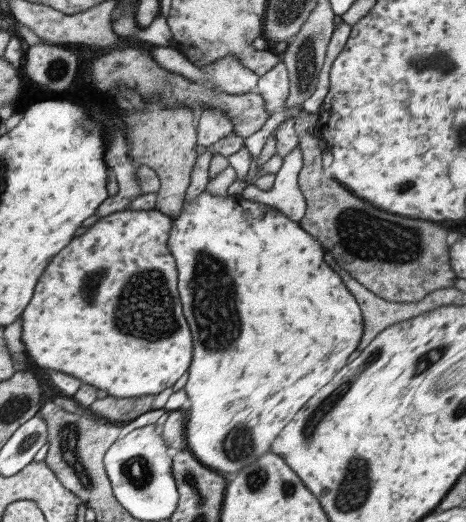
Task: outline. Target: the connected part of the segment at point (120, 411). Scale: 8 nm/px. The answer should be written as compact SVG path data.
M144 395L138 399L118 399L118 397L104 397L91 403L91 410L99 420L132 421L146 411L153 410L154 395Z

